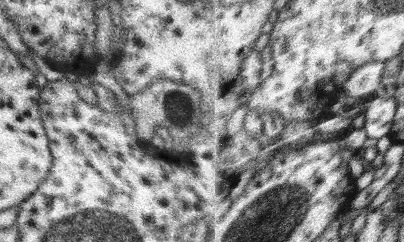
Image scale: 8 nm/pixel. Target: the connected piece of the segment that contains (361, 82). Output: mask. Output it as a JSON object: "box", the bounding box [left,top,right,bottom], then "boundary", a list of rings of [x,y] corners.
{"box":[345,61,387,98],"boundary":[[[374,61],[360,67],[346,82],[345,94],[362,98],[367,94],[376,93],[385,75],[387,63]]]}

